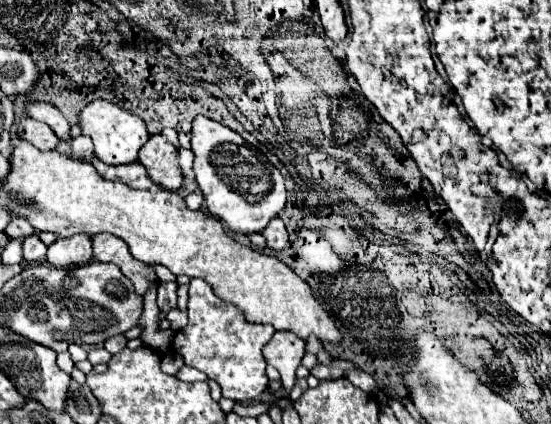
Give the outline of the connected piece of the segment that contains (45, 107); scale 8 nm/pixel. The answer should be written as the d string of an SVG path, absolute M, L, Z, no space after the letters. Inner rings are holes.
M27 100L25 104L27 114L39 122L45 122L61 140L69 142L69 122L63 118L63 114L49 102L39 102L39 100Z

